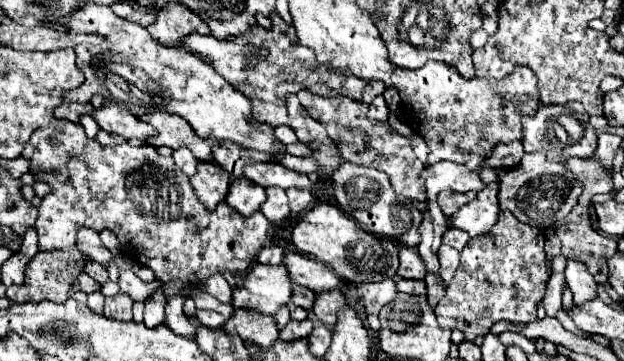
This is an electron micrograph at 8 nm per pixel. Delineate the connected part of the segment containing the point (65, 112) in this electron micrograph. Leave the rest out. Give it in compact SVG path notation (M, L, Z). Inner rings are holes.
M87 102L87 104L61 104L55 108L55 118L69 120L69 122L77 124L83 114L91 114L91 112L93 112L91 102Z

